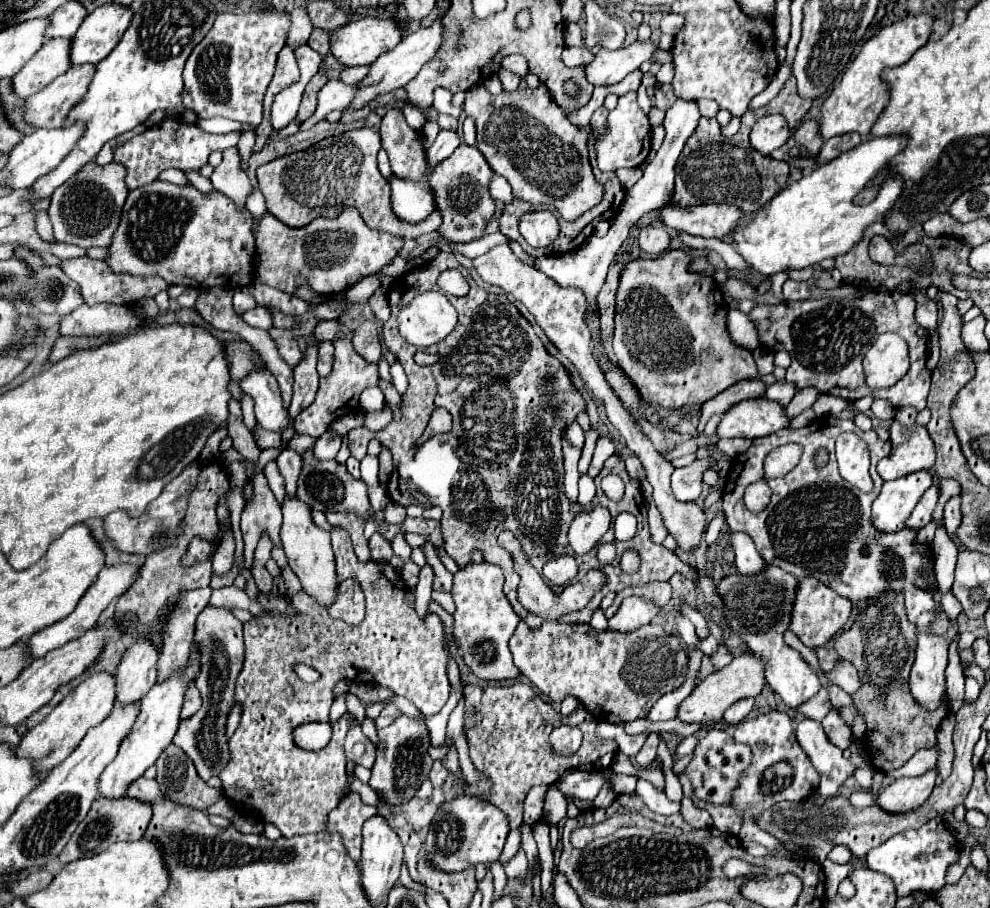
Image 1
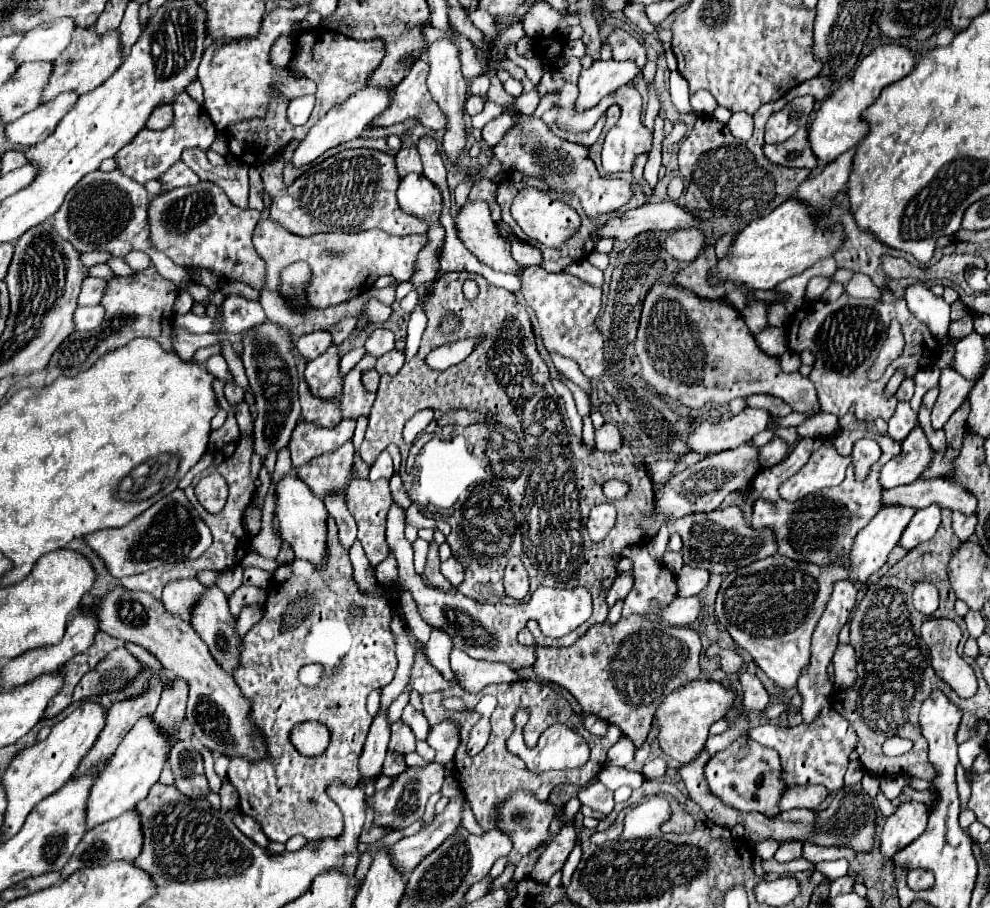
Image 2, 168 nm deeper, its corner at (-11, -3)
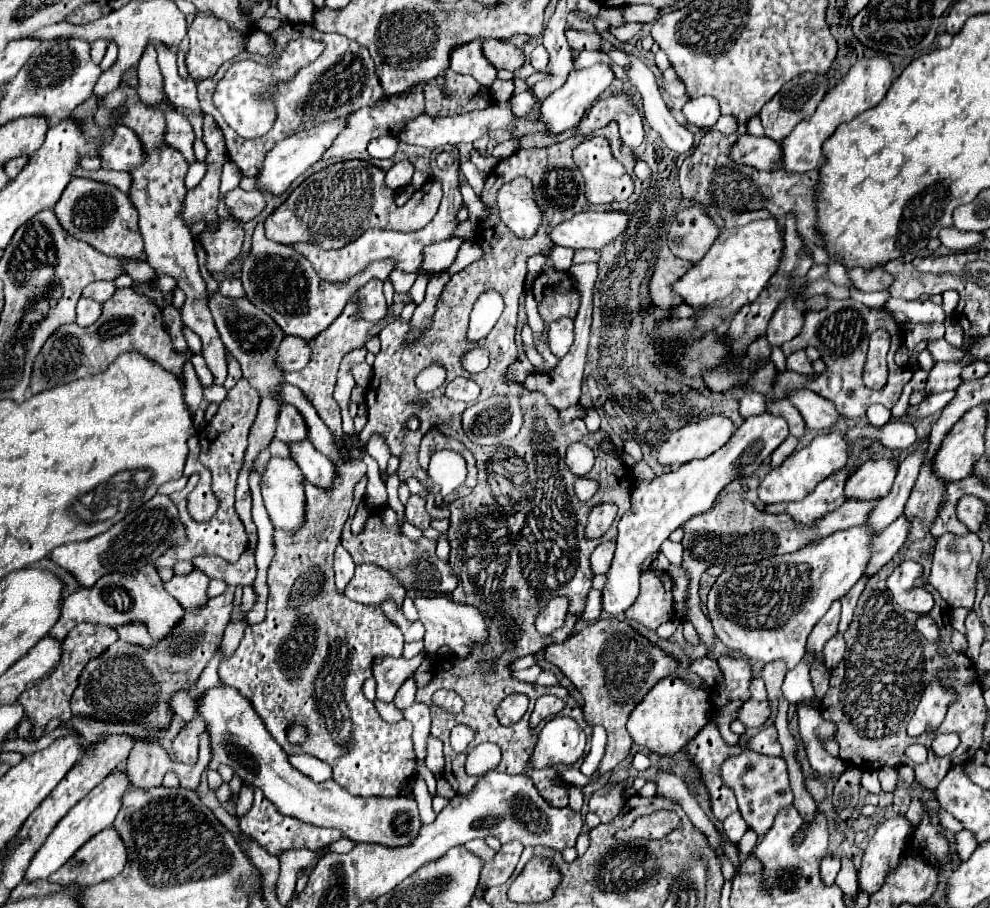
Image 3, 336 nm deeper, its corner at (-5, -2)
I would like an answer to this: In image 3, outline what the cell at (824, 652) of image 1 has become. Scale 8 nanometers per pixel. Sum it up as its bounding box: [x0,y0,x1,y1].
[838,576,866,634]

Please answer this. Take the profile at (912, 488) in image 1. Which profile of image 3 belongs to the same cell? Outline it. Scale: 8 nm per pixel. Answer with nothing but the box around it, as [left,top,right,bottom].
[706,524,876,670]

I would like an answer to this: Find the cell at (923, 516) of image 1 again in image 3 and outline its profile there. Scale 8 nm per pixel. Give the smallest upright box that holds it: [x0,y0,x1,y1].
[866,516,912,576]

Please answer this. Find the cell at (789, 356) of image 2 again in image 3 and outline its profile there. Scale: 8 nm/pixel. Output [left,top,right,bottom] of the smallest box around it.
[786,350,814,374]

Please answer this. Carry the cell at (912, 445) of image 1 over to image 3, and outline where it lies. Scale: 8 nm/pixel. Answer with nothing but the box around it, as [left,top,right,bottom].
[846,458,898,498]

